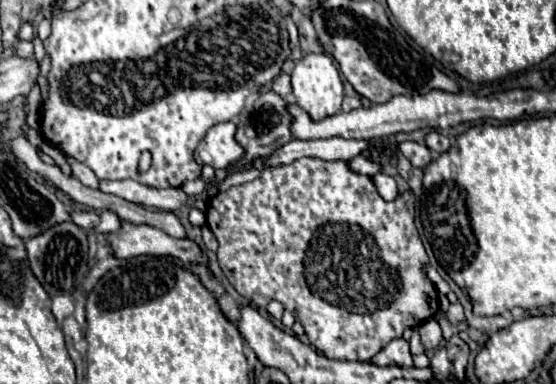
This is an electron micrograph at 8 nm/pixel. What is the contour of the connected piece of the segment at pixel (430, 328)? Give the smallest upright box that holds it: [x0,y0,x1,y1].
[418,318,442,350]

